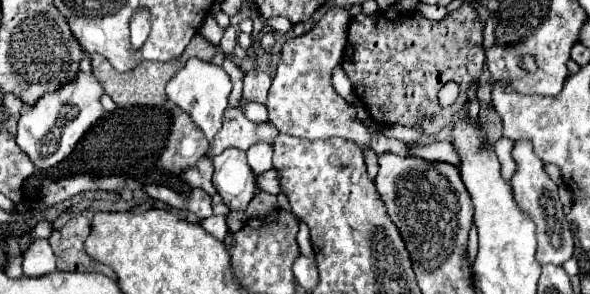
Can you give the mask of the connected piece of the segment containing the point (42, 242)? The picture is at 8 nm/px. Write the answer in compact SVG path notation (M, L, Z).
M36 238L22 254L22 268L26 276L44 276L56 270L56 258L46 238Z

